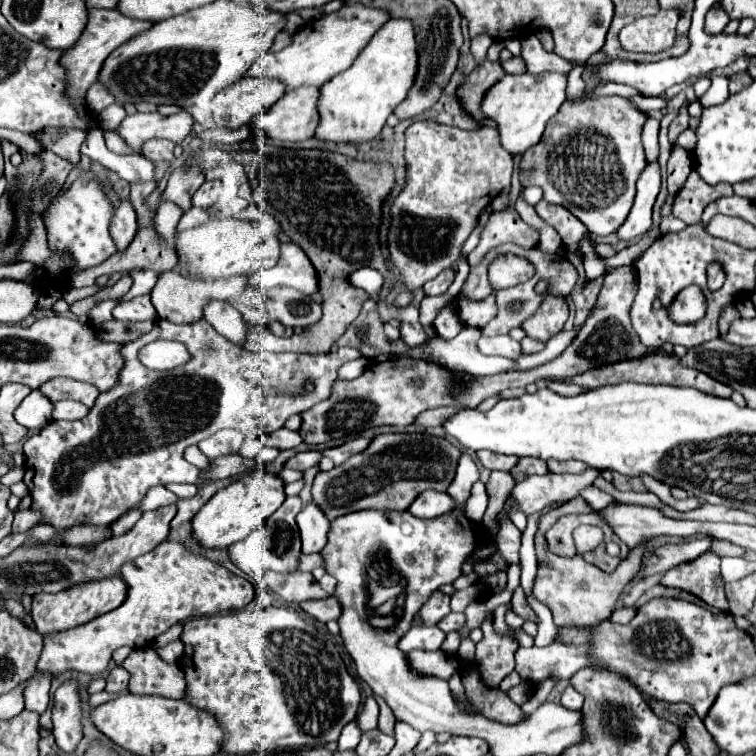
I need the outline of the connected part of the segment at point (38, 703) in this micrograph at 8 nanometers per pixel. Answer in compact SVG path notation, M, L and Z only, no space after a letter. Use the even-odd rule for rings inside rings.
M34 674L24 688L24 704L28 710L42 714L50 702L50 676L48 674Z

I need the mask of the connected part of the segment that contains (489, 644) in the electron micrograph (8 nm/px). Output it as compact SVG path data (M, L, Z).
M492 616L482 622L482 632L484 638L476 644L476 664L482 680L490 688L498 688L502 678L506 678L514 670L514 654L520 644L512 632L496 632L496 628L492 626Z

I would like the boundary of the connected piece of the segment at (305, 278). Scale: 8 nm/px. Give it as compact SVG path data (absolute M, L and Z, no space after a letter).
M282 244L280 262L270 270L254 274L250 278L250 284L264 290L274 286L290 286L308 296L318 292L316 270L312 268L308 256L304 256L304 250L300 250L300 246L296 244Z

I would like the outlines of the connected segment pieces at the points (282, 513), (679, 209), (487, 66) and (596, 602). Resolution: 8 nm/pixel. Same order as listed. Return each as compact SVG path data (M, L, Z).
M288 496L286 502L274 512L266 524L266 550L268 568L276 572L294 572L300 560L300 534L296 526L296 514L302 502L298 496Z
M692 170L686 184L676 194L672 214L676 218L680 218L682 222L686 222L688 226L692 226L692 224L700 222L700 216L710 202L714 202L722 196L732 196L732 194L734 194L734 190L730 184L716 184L716 186L704 184L704 180L700 180L698 172Z
M484 60L458 86L456 96L462 104L462 108L476 122L482 122L486 118L484 112L480 112L480 100L484 100L484 92L488 92L488 88L492 88L492 84L496 84L496 80L502 80L502 78L504 78L504 70L502 70L500 62Z
M574 498L570 502L566 502L562 508L546 514L540 522L540 530L536 534L536 556L538 556L538 562L546 562L548 566L540 566L538 568L538 576L536 576L536 582L534 582L534 590L532 594L542 602L546 604L552 614L554 614L554 622L558 626L564 626L564 624L578 624L578 626L586 626L586 624L598 624L602 620L608 620L618 598L622 596L624 588L630 584L630 580L638 574L640 570L640 564L642 564L642 558L644 558L644 552L646 552L646 542L644 544L638 544L636 548L630 550L628 558L624 558L618 568L610 574L602 572L600 568L584 562L584 560L576 560L576 558L560 558L560 556L554 556L550 550L548 550L548 544L546 544L546 538L544 538L544 532L556 524L556 520L564 514L584 514L584 512L590 512L590 504L584 500L584 498Z

